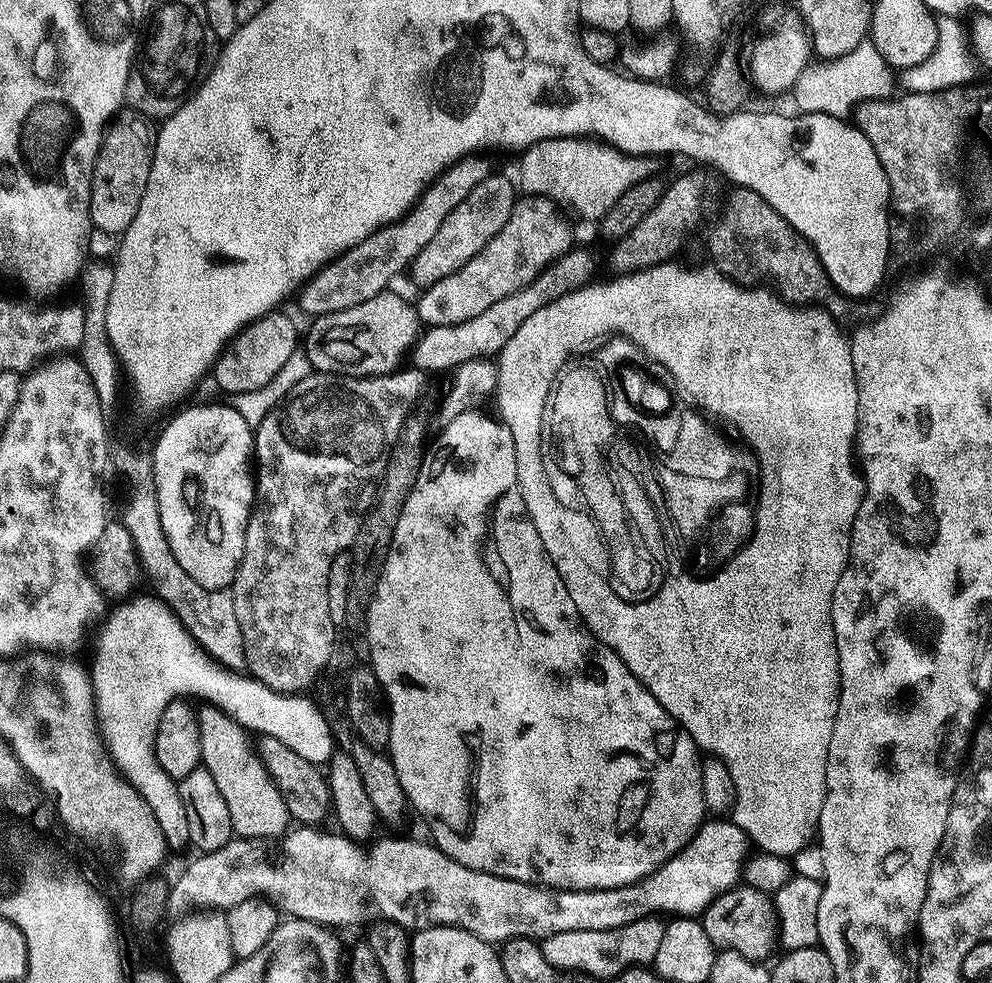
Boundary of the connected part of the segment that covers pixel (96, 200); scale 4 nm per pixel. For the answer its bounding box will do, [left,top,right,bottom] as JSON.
[86,114,153,237]

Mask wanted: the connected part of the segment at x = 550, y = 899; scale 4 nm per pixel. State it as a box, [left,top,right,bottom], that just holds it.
[360,818,750,946]

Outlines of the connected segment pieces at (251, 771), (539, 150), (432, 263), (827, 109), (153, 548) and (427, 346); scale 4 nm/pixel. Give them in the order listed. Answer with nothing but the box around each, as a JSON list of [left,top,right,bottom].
[[200,706,290,837],[518,138,657,222],[410,174,517,289],[790,42,894,118],[122,492,245,670],[410,247,596,374]]

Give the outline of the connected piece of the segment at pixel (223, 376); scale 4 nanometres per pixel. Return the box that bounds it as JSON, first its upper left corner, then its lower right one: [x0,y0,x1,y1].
[214,310,298,397]

